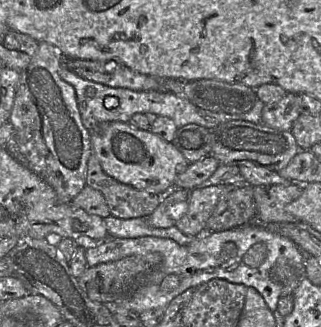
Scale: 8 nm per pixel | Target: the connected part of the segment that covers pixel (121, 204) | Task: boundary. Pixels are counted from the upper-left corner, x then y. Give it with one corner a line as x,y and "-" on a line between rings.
94,153
87,163
86,185
101,192
110,215
121,219
147,218
157,208
162,196
136,189
107,175

